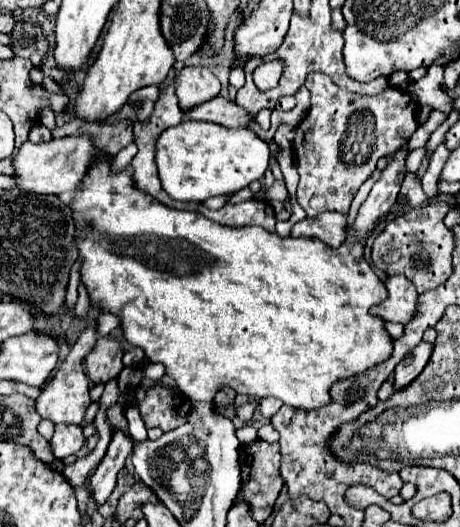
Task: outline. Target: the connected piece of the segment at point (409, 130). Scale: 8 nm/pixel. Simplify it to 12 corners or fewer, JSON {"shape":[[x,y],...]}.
{"shape":[[310,73],[292,149],[308,215],[348,213],[378,159],[418,129],[388,87],[350,93]]}

